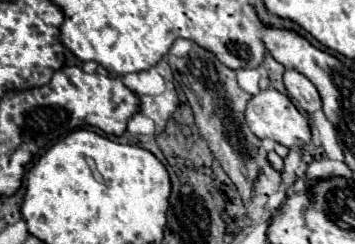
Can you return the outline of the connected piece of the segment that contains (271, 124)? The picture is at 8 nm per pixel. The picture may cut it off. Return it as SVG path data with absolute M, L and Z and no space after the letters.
M274 88L262 90L256 96L250 98L248 106L246 106L246 122L250 126L250 130L262 140L262 138L270 138L274 142L280 142L284 146L306 146L312 142L312 132L310 132L310 122L308 116L304 116L286 94L280 94Z

